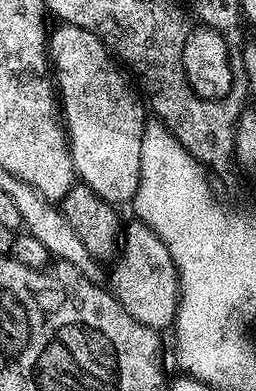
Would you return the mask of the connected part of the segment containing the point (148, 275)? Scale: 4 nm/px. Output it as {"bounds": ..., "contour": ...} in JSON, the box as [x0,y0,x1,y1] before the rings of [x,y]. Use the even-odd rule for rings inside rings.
{"bounds":[110,219,178,331],"contour":[[[139,219],[133,222],[123,234],[122,250],[115,262],[117,265],[110,271],[110,292],[118,299],[118,303],[122,303],[122,307],[126,307],[130,315],[134,315],[134,319],[138,319],[138,323],[164,331],[167,325],[169,328],[173,324],[178,304],[176,264],[166,251],[166,245],[148,225]]]}

